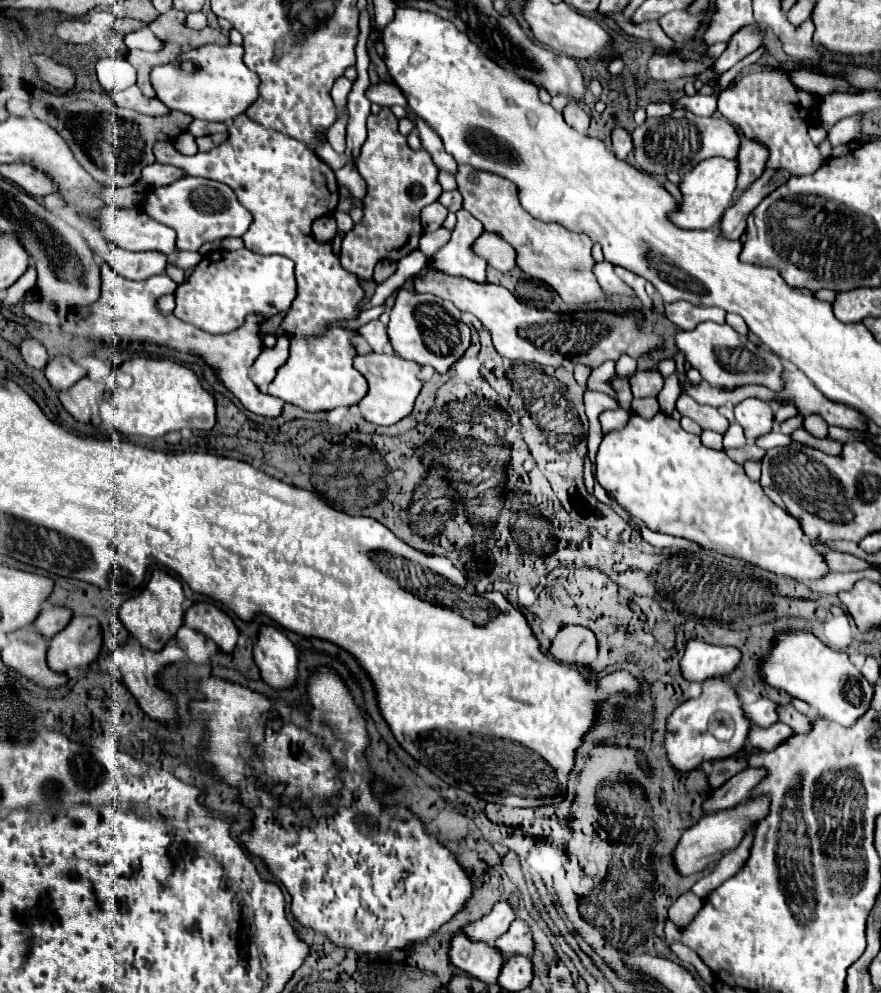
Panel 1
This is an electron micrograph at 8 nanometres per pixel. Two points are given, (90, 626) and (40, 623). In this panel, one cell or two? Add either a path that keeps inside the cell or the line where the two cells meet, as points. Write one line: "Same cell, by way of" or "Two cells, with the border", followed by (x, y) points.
Two cells, with the border (49, 640), (52, 640), (56, 633), (62, 631), (73, 619), (73, 616)

